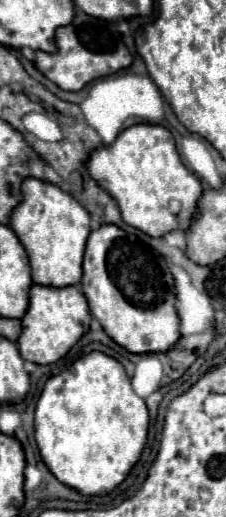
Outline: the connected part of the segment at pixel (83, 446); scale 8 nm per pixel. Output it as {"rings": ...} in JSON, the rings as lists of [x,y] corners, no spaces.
{"rings":[[[103,352],[83,354],[61,374],[51,376],[43,386],[35,408],[35,442],[43,462],[59,482],[79,490],[85,496],[105,494],[125,480],[127,472],[131,472],[141,456],[147,442],[147,430],[149,412],[145,400],[133,392],[123,364]]]}

